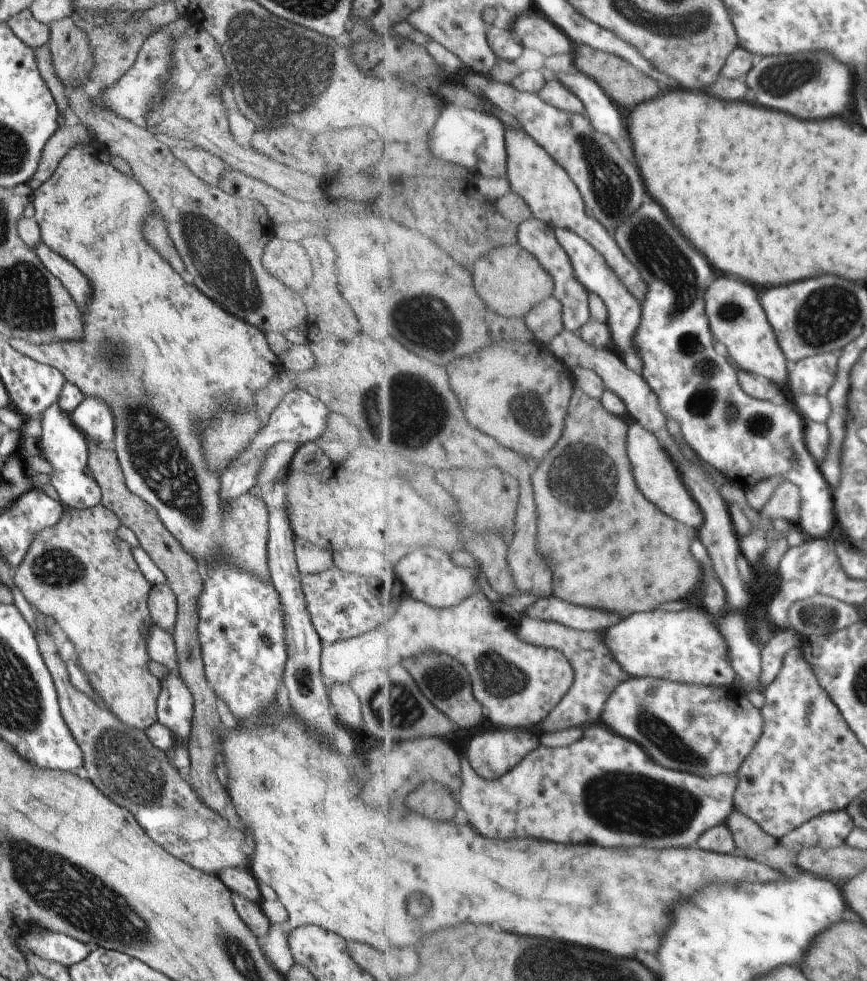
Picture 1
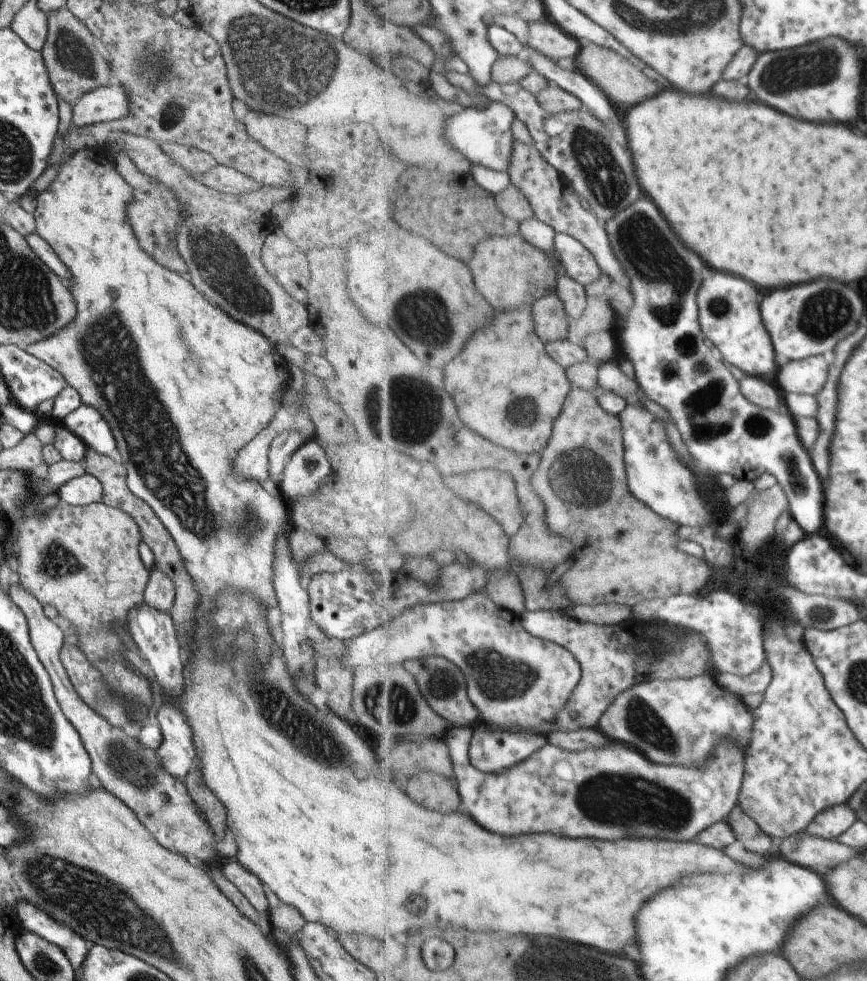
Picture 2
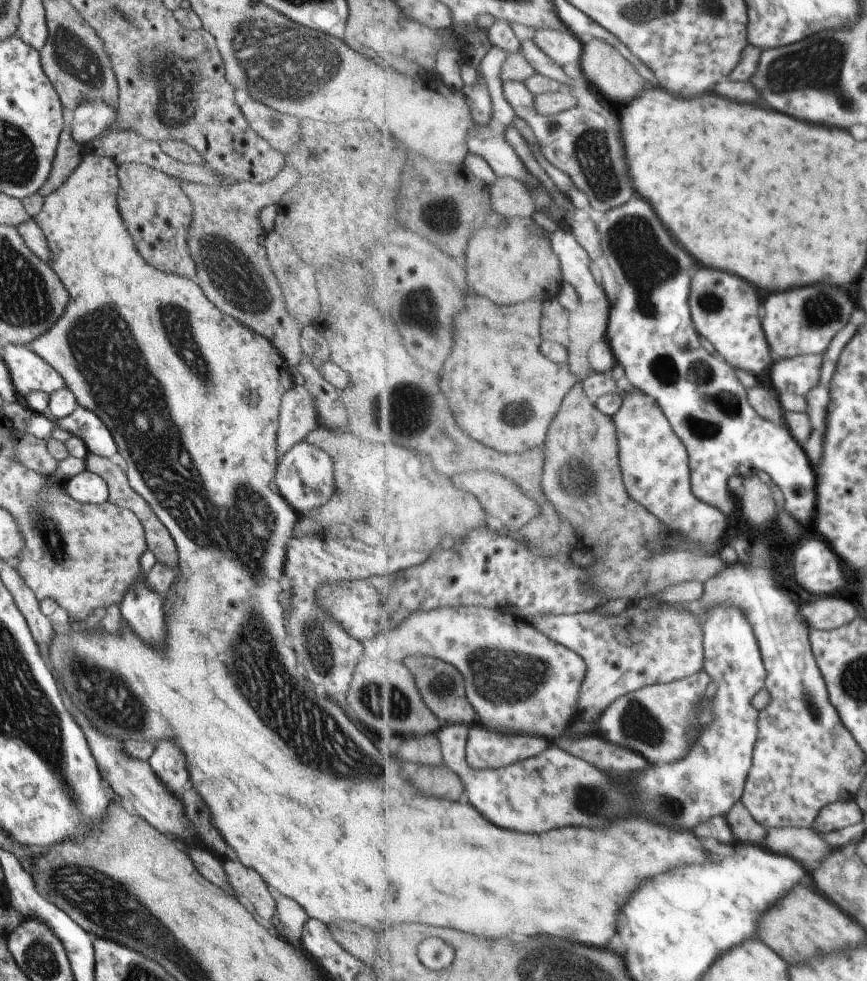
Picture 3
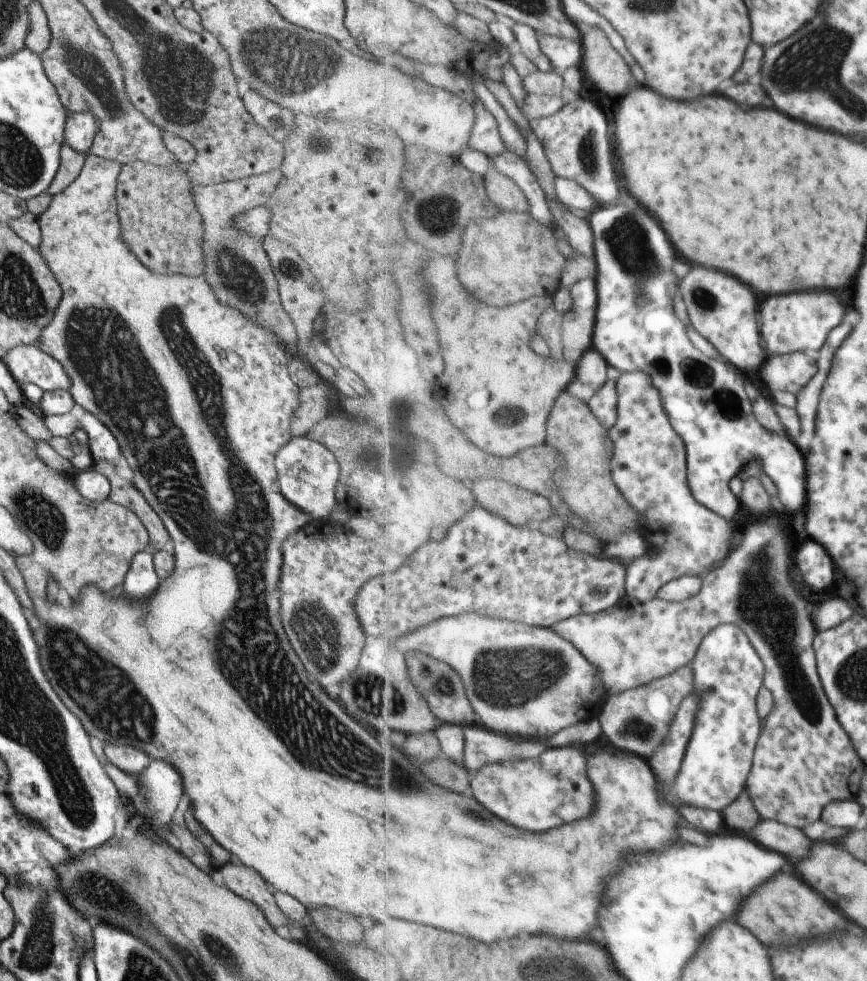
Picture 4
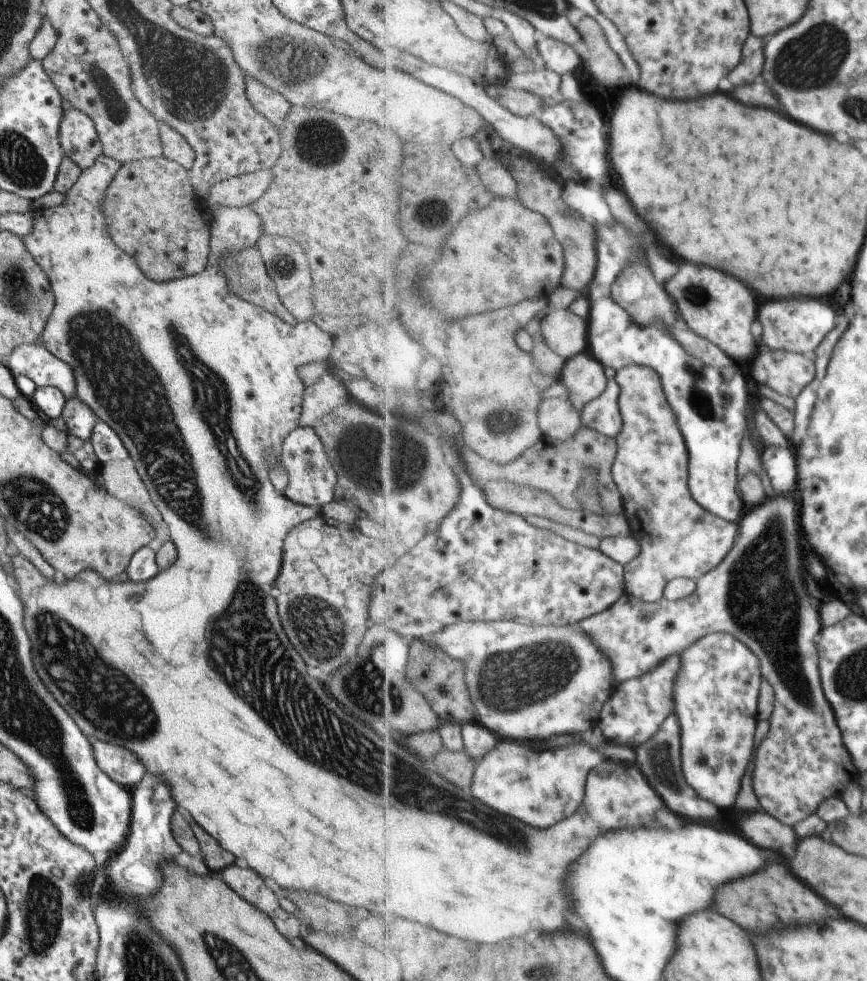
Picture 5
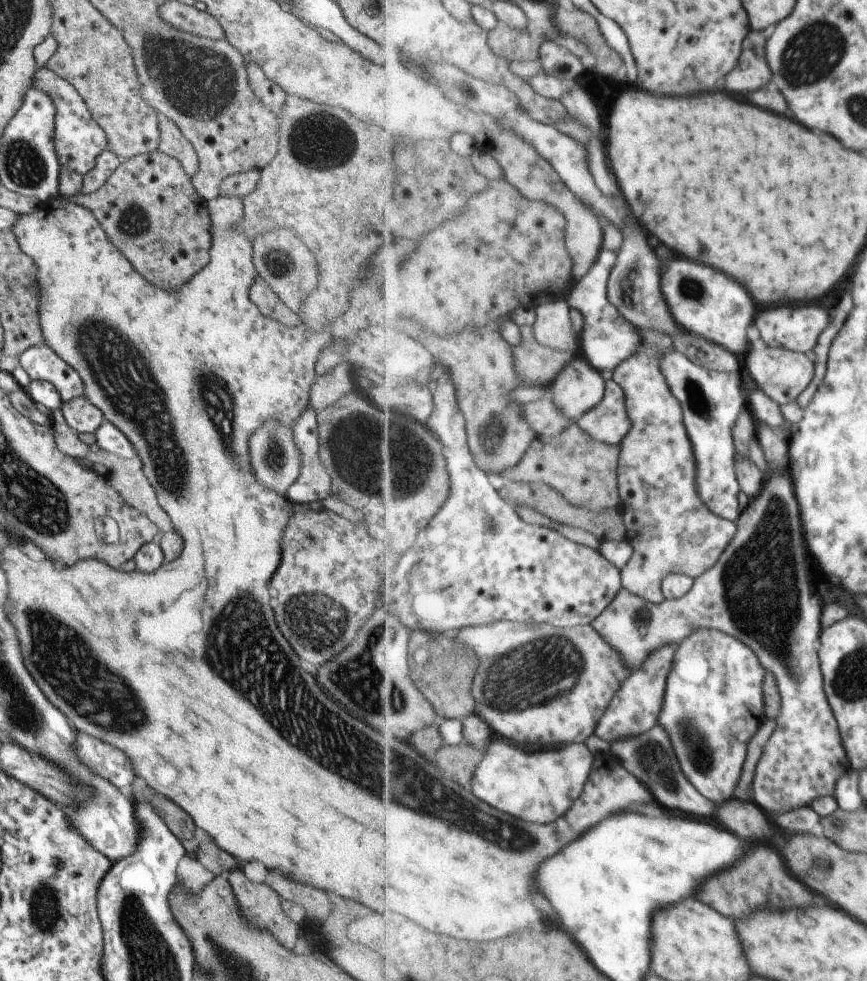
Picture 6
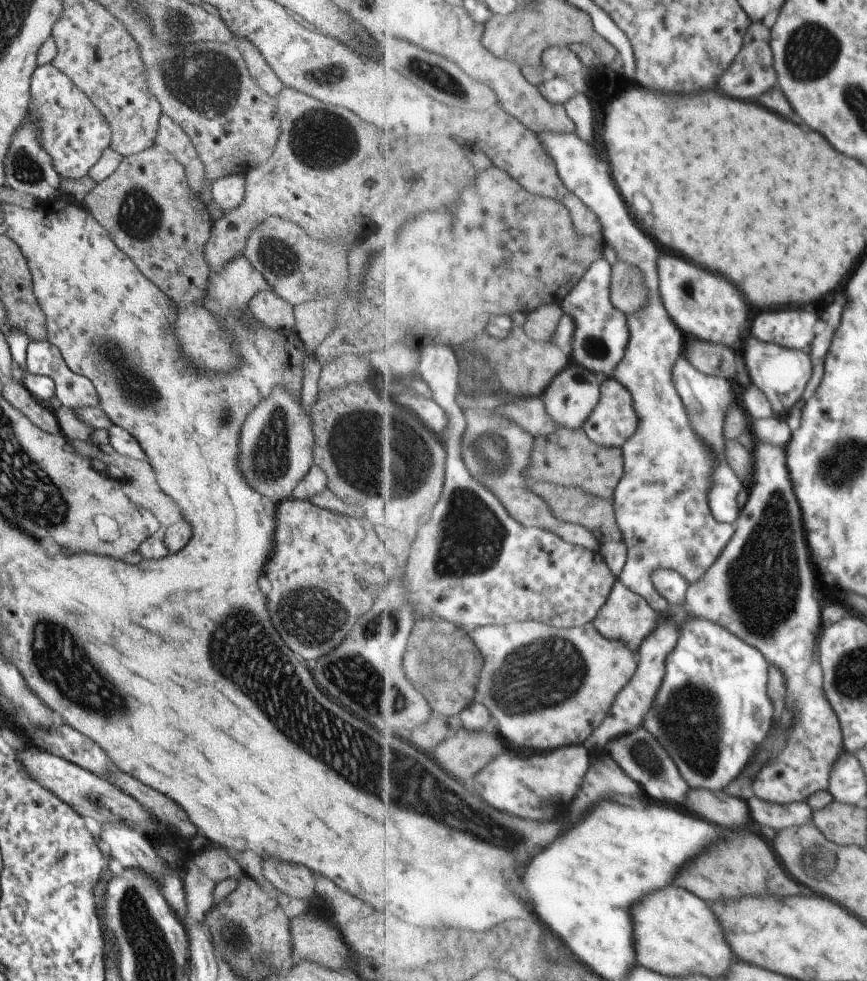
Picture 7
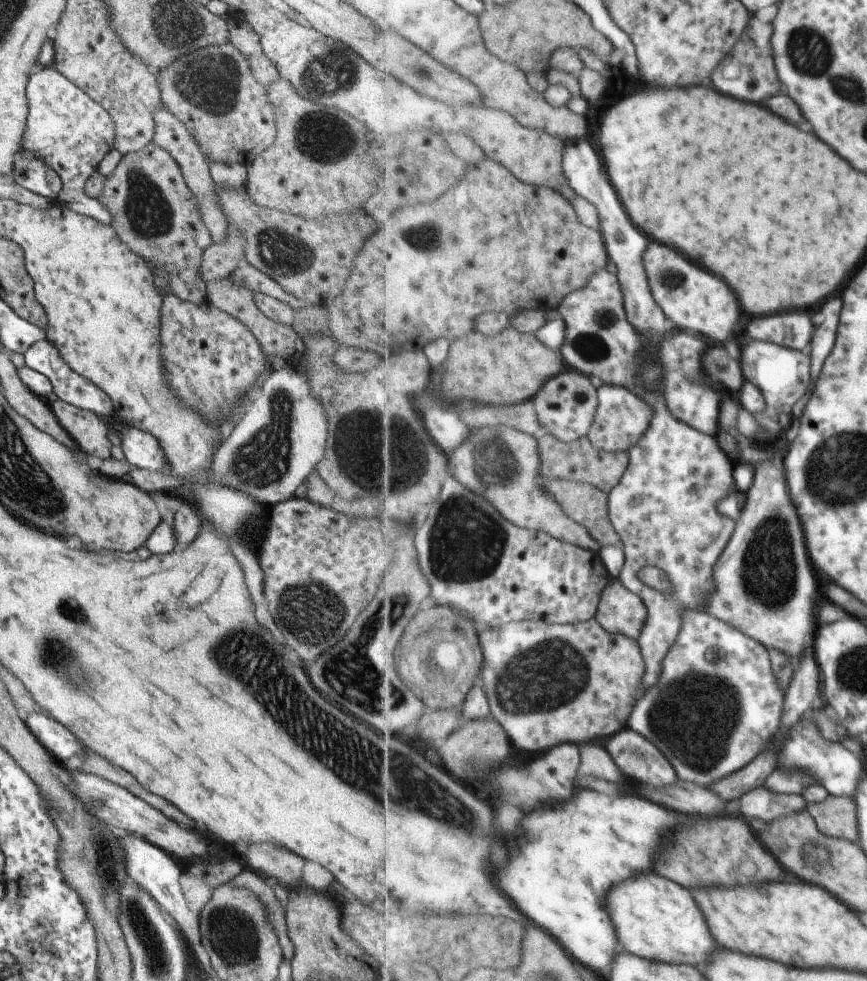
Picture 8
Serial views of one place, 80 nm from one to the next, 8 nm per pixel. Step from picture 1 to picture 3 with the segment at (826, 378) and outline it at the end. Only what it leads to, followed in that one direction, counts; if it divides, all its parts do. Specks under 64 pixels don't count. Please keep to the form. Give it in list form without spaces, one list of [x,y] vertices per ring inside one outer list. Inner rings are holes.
[[[823,355],[797,356],[774,362],[770,370],[773,387],[780,393],[793,392],[807,397],[821,382]]]

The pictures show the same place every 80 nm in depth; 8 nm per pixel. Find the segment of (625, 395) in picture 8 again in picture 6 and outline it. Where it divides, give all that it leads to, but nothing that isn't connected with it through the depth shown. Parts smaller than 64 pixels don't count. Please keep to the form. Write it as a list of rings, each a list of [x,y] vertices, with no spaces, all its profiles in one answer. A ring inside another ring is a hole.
[[[614,379],[607,381],[601,403],[581,416],[577,424],[595,440],[609,445],[621,445],[623,438],[631,430],[623,388]]]

